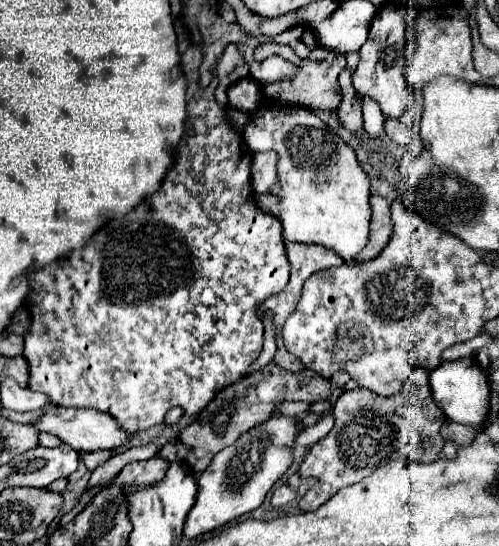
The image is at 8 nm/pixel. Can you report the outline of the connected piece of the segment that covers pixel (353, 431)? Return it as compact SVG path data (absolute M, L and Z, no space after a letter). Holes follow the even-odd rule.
M416 369L406 381L402 395L396 395L396 397L388 397L388 399L378 397L370 393L368 389L354 389L340 395L332 409L332 417L334 417L332 431L308 449L298 471L300 477L318 479L314 489L310 489L300 499L302 511L318 509L342 487L362 481L374 469L390 461L406 457L416 463L432 463L438 459L438 451L444 445L444 439L440 439L438 431L446 423L446 417L430 395L426 369ZM422 437L436 439L436 451L426 453L420 445Z

